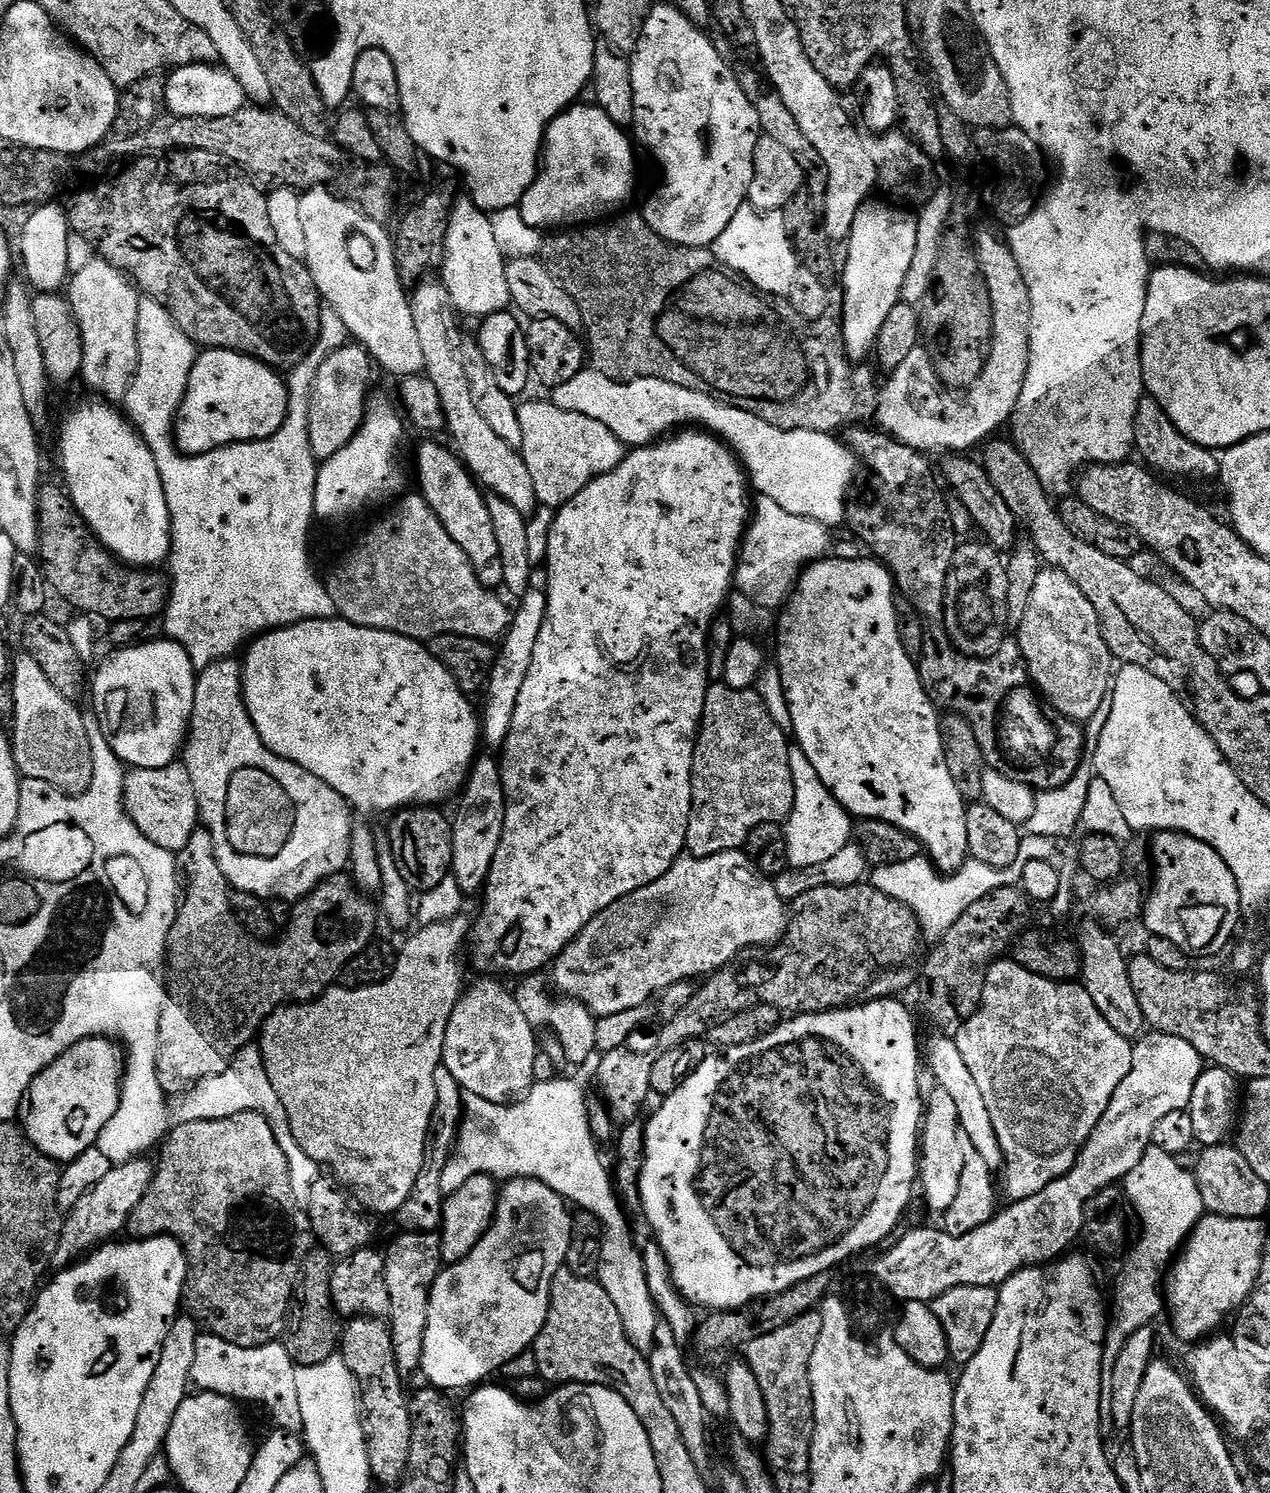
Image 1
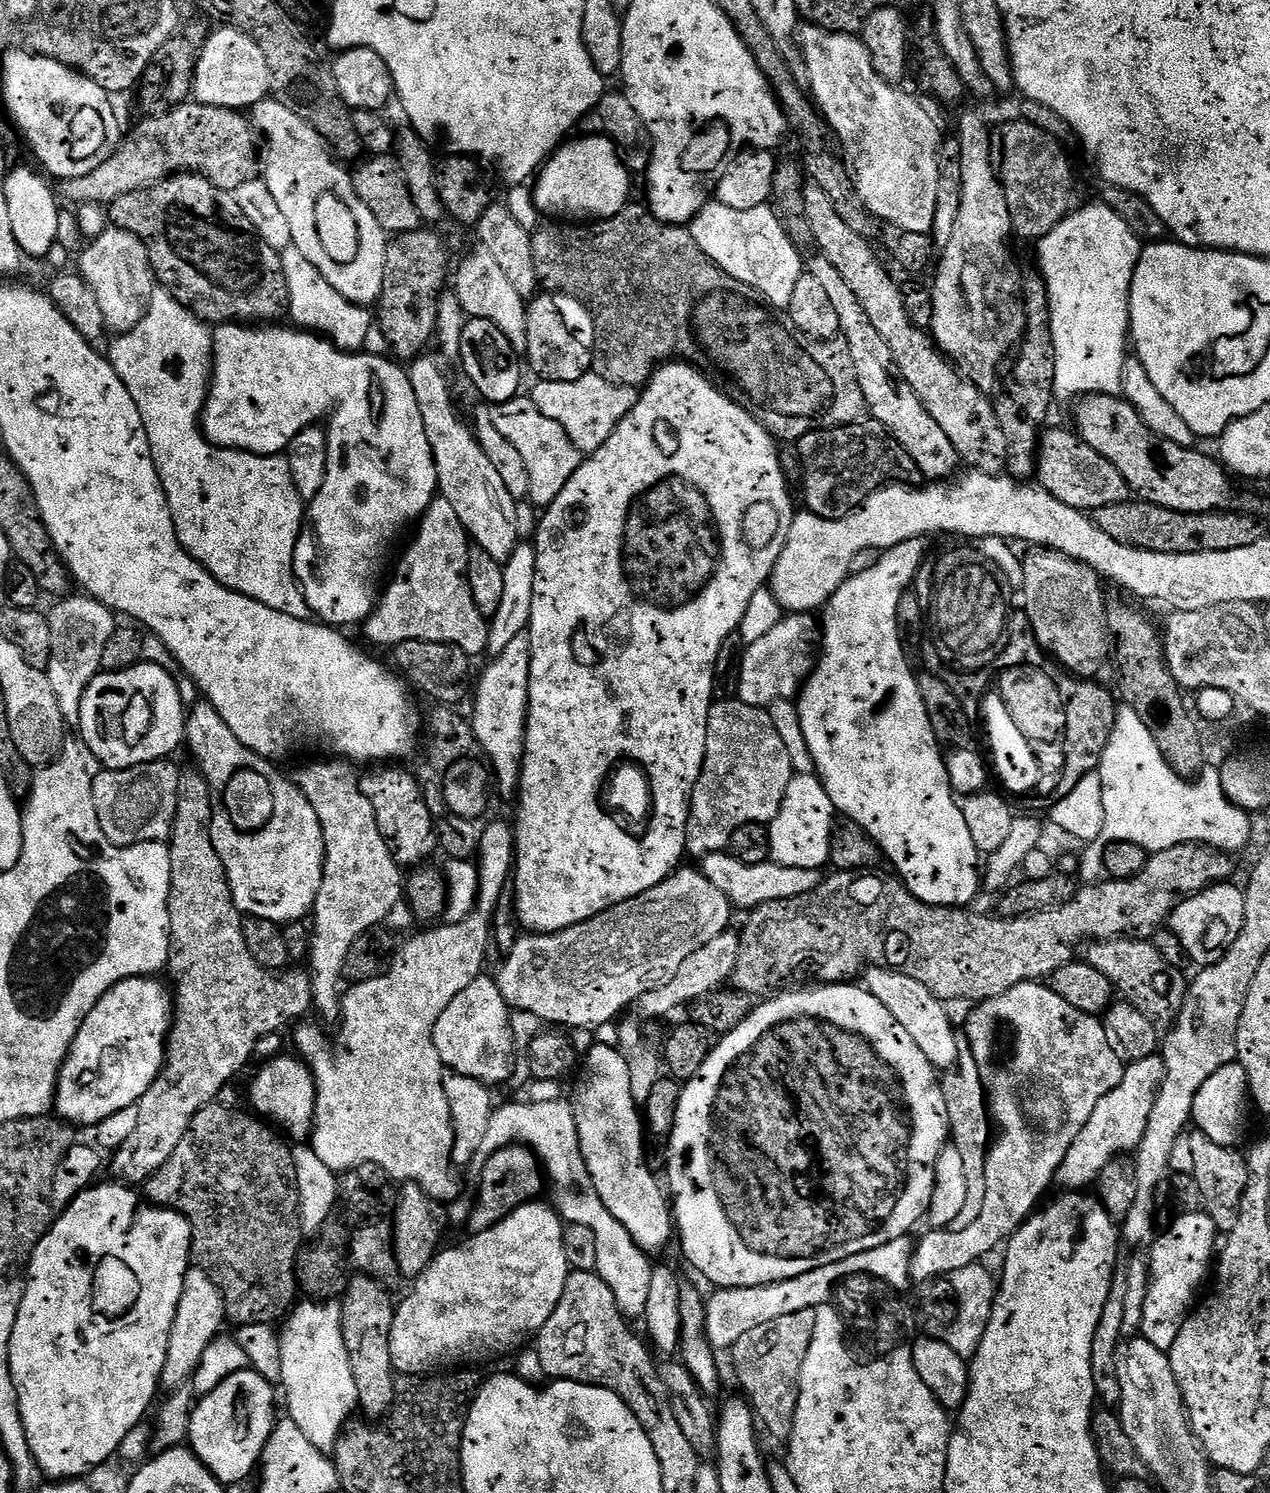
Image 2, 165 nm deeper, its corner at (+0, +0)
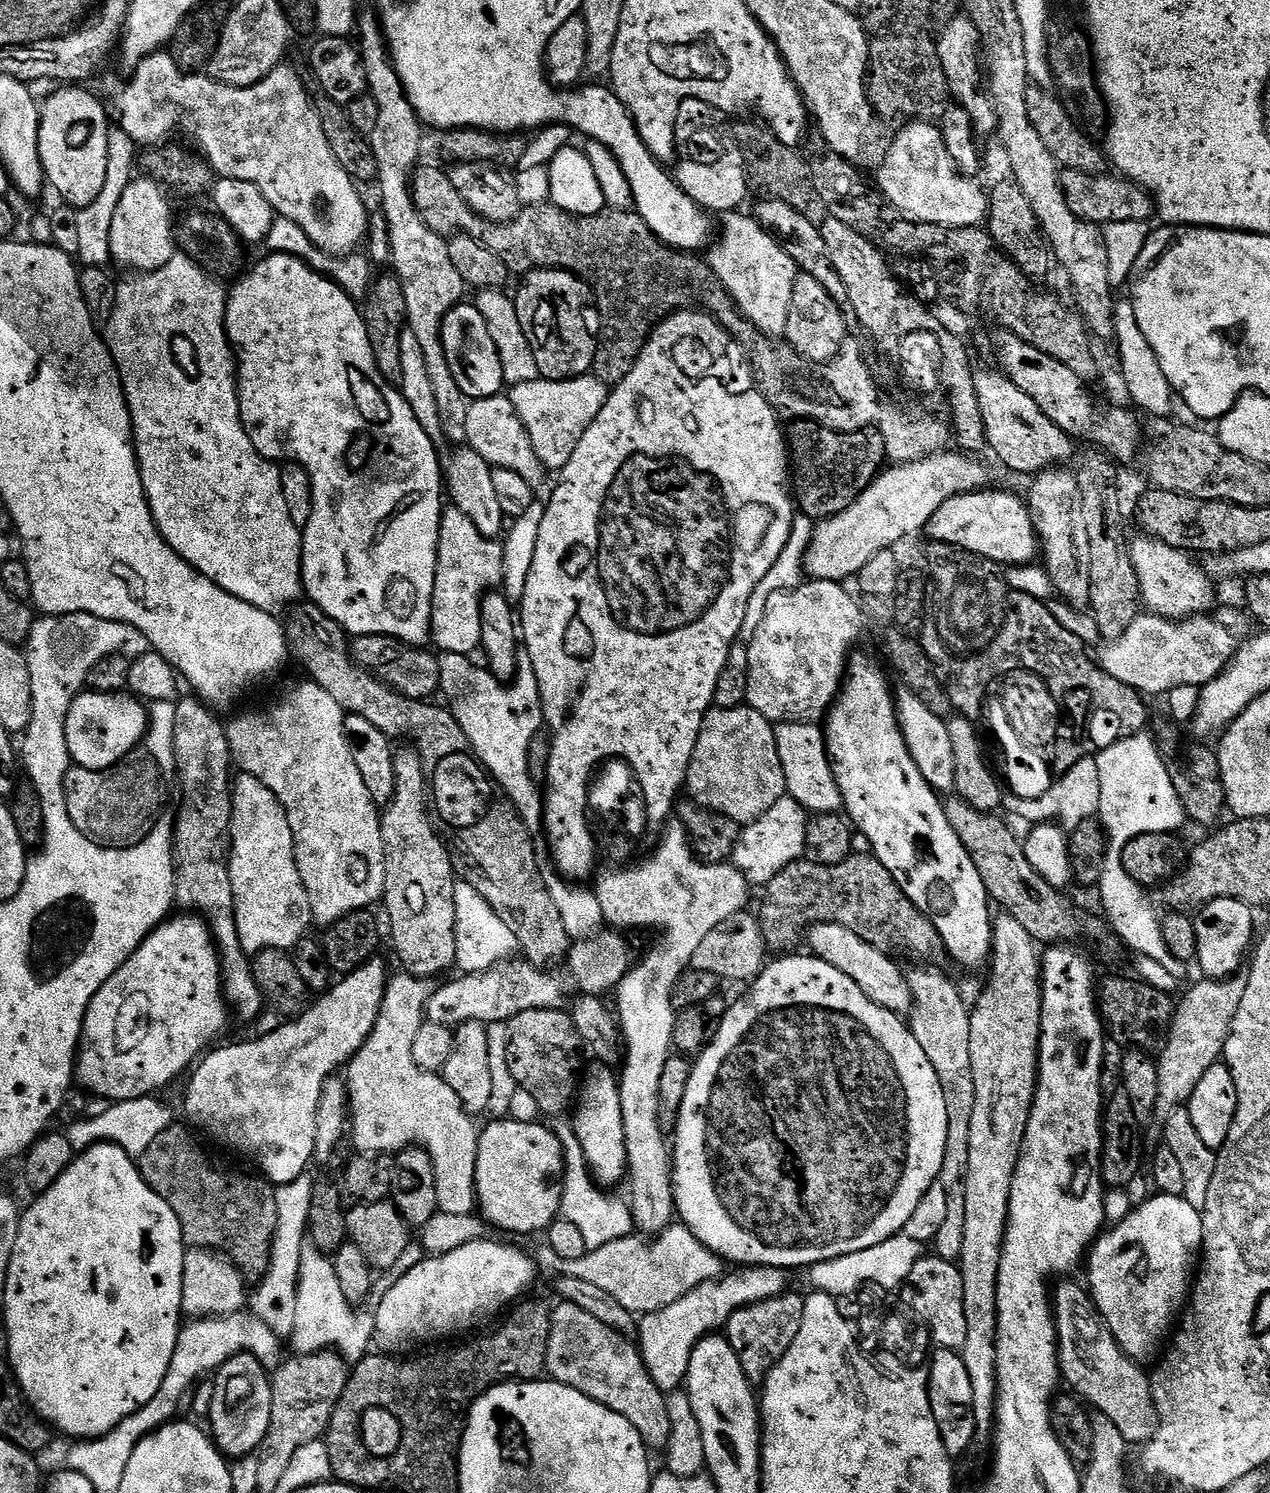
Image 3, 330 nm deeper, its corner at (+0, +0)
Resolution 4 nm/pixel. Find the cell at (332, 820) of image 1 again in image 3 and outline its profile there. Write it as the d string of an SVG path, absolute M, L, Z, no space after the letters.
M243 774L235 777L232 785L232 843L228 857L230 882L234 894L234 914L238 926L238 938L242 950L249 957L271 948L291 950L298 941L309 935L308 927L313 927L314 921L310 910L310 898L306 894L306 886L302 886L302 878L296 865L296 847L290 822L286 818L284 808L253 776Z

